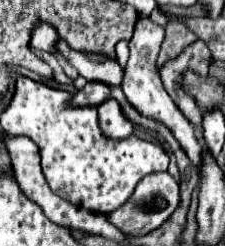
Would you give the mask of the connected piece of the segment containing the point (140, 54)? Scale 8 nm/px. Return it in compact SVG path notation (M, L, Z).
M139 17L137 25L135 25L135 33L129 41L129 61L125 65L125 71L123 71L123 93L125 97L129 99L129 103L141 111L143 115L147 117L153 117L161 123L165 123L173 135L177 137L177 141L181 143L181 147L185 149L185 153L189 155L191 163L195 167L201 165L201 145L195 137L195 127L189 123L189 119L179 111L179 107L175 107L173 99L167 95L167 91L163 89L163 81L161 81L161 75L159 75L159 67L157 67L157 55L159 55L159 49L161 49L161 43L163 43L163 35L165 31L161 27L153 27L155 23L151 23L147 17Z

